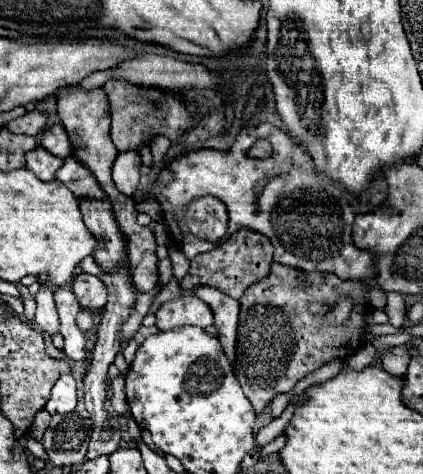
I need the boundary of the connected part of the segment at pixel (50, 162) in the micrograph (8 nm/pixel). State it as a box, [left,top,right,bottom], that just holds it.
[26,146,64,182]

